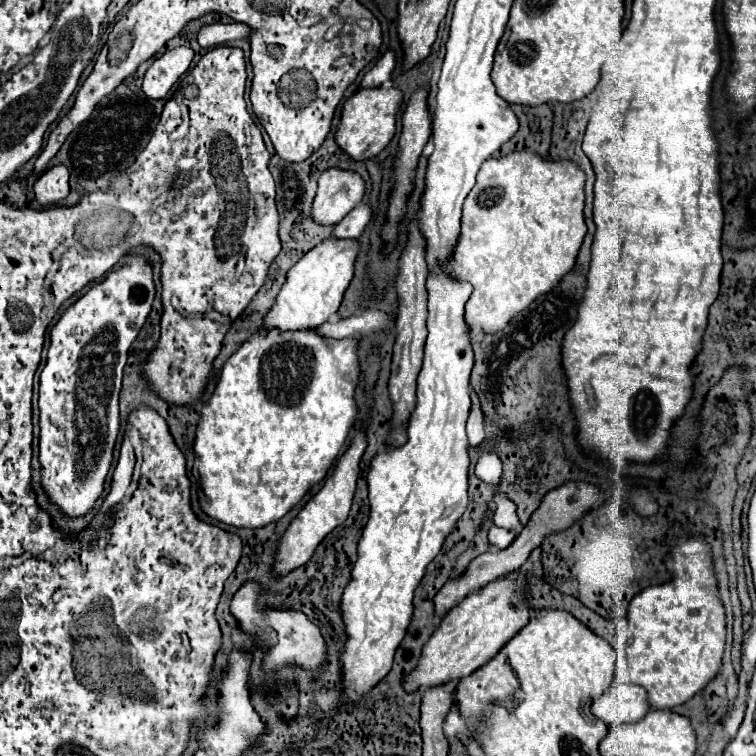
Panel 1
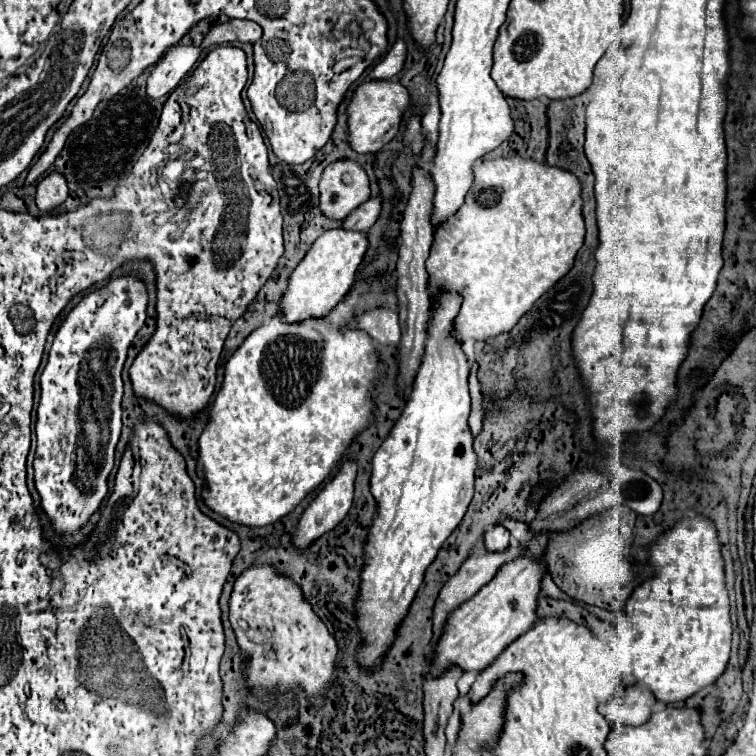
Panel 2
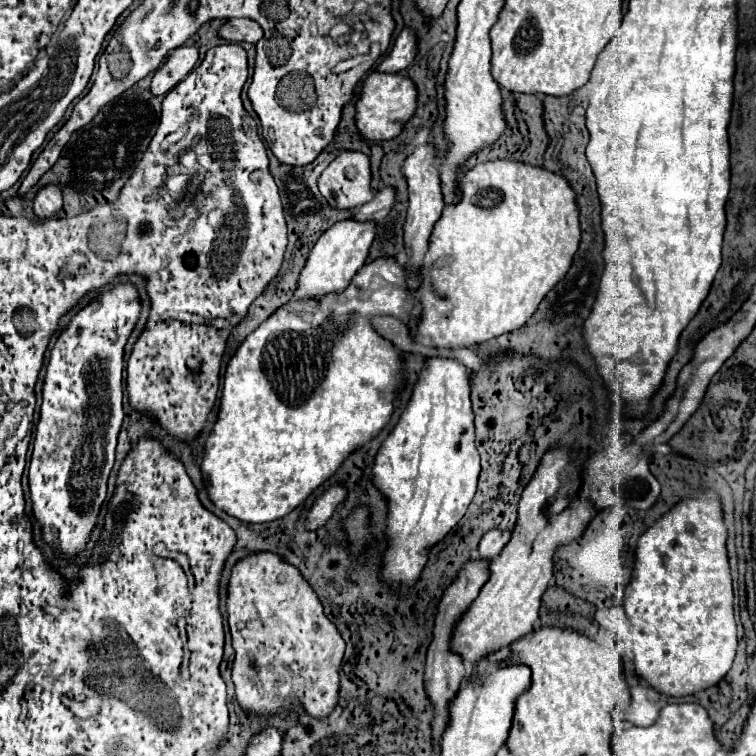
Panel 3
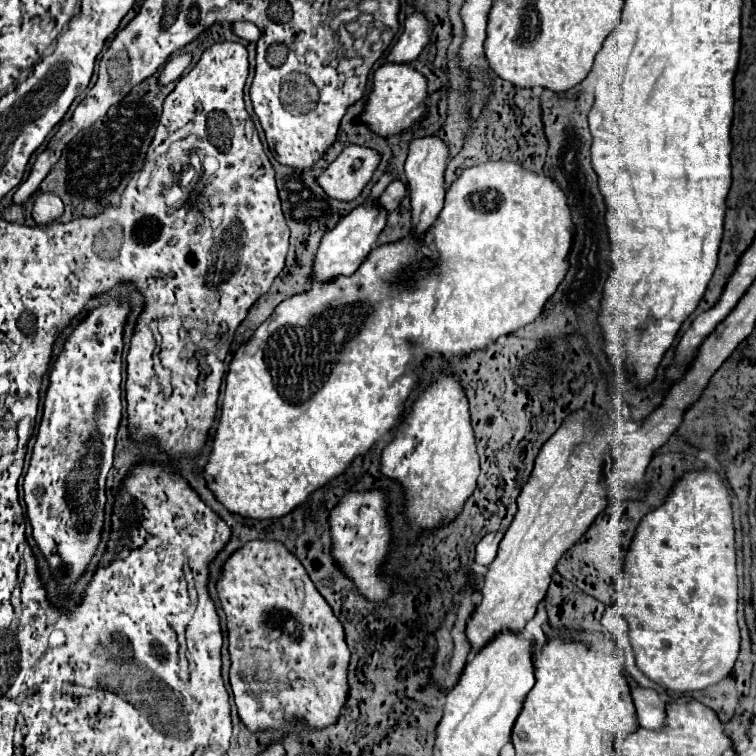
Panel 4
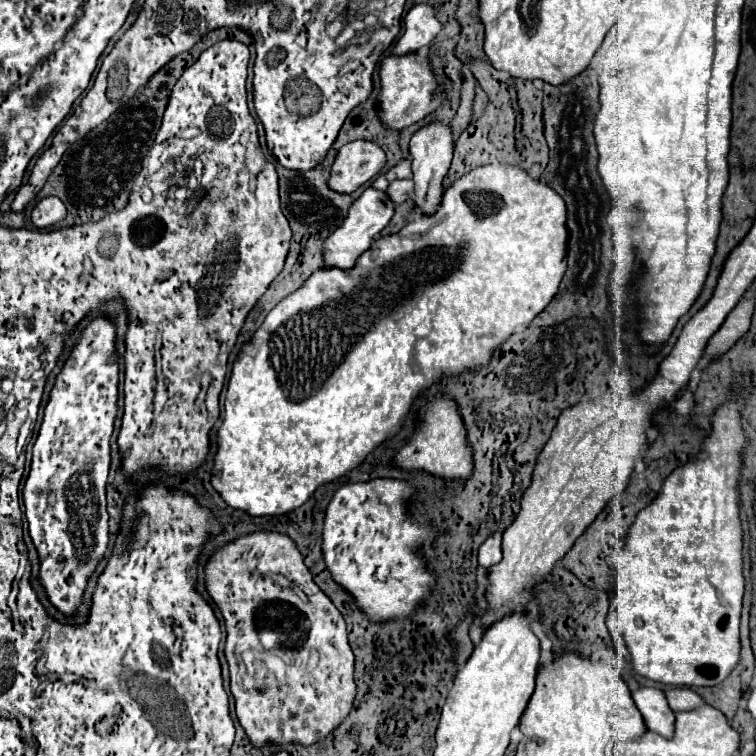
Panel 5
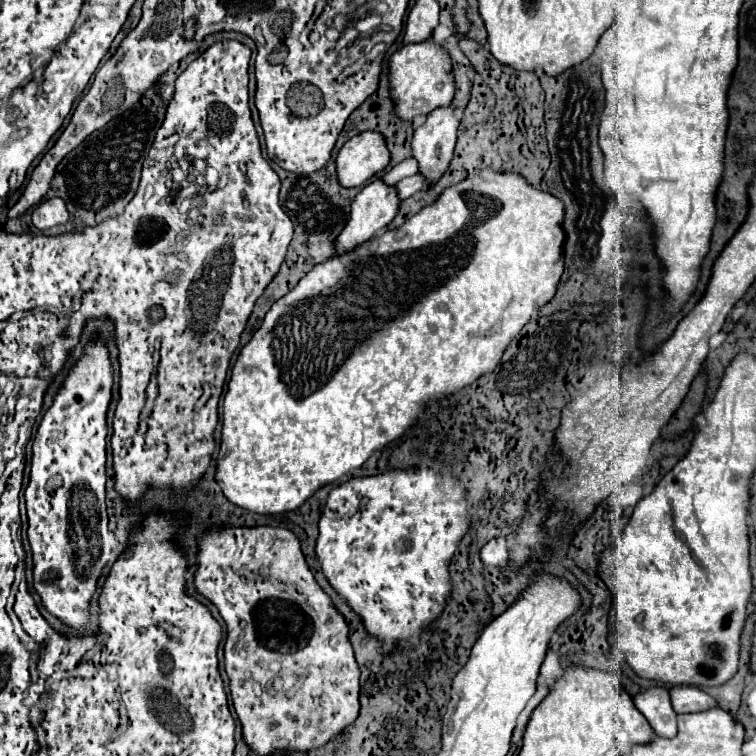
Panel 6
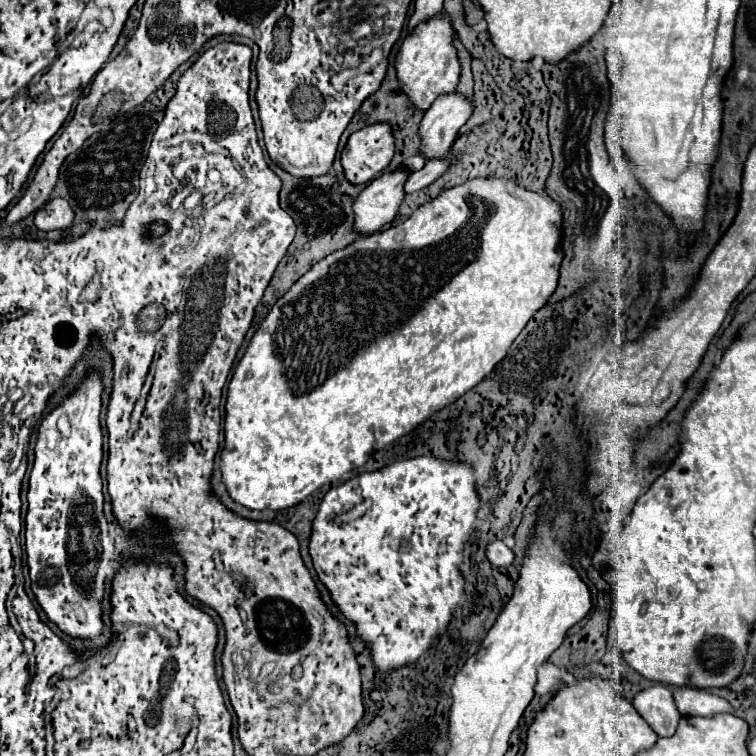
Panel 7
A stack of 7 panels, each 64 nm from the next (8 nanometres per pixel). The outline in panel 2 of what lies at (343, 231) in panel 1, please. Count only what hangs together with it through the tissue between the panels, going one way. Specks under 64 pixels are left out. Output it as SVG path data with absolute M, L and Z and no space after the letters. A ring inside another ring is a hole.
M370 198L368 202L360 204L360 208L352 210L344 222L342 228L344 230L356 230L356 232L366 232L378 218L380 214L380 198Z

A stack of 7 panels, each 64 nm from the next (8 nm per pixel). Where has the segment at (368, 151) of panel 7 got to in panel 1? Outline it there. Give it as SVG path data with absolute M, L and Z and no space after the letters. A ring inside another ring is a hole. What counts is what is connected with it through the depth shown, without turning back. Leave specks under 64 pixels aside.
M330 168L318 178L310 218L320 226L338 224L352 208L362 202L364 182L358 174Z

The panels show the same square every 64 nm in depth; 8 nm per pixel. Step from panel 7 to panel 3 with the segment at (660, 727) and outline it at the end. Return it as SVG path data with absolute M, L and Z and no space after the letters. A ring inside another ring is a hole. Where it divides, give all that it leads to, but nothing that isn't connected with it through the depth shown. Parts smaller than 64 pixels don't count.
M646 686L630 688L630 704L628 708L614 710L616 724L632 724L632 726L650 726L656 722L660 714L660 694Z

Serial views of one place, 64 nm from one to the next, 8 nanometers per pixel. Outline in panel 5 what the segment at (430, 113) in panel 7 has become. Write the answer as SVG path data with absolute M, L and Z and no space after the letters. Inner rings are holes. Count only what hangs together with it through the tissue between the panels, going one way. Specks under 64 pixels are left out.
M432 122L418 130L410 140L410 158L412 158L412 180L414 180L414 204L418 206L420 214L434 214L442 202L442 180L450 168L454 144L452 132L448 124Z

